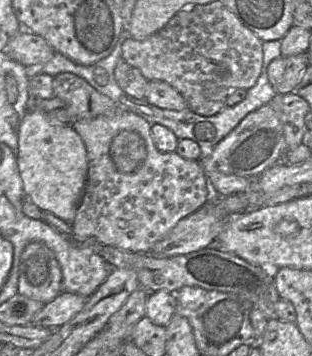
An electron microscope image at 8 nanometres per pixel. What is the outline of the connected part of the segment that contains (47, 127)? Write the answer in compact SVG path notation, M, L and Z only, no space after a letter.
M30 97L30 108L24 115L18 131L16 161L24 193L40 210L52 213L71 226L86 185L87 152L81 137L72 125L53 124L47 118L47 113L36 108L35 100Z

